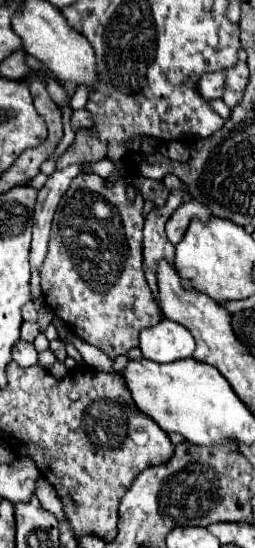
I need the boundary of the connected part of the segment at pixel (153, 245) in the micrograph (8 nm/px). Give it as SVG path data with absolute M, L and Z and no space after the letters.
M173 189L167 203L163 207L155 207L147 219L145 219L145 229L143 229L143 255L145 255L145 265L153 271L159 269L159 261L167 261L173 265L173 251L175 247L167 241L163 229L171 213L185 203L189 195L181 189Z

